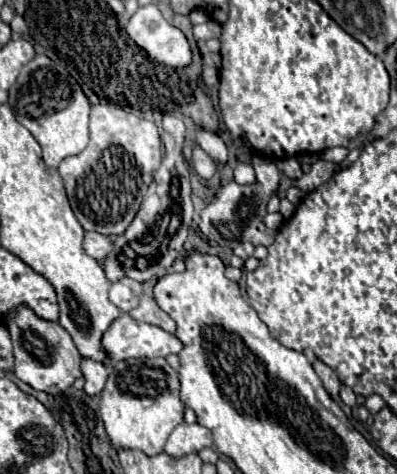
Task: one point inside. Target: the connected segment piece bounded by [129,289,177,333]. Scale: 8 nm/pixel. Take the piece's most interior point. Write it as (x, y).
(148, 311)

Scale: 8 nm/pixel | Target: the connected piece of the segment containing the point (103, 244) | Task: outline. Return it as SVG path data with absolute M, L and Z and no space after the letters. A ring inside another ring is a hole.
M85 233L85 241L83 241L83 249L87 255L91 255L93 259L97 259L99 263L105 261L105 257L111 253L113 243L109 237L101 235L101 233Z

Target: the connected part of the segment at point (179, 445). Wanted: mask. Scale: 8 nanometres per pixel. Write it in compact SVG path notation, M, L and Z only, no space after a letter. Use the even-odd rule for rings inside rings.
M181 423L169 435L165 453L169 453L171 457L183 457L187 453L197 453L205 447L213 447L211 431L199 423L193 423L193 425Z

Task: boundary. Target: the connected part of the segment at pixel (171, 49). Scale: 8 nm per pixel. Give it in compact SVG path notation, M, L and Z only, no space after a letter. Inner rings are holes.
M153 3L139 7L127 21L125 31L157 63L169 67L187 67L191 63L191 49L185 35Z

